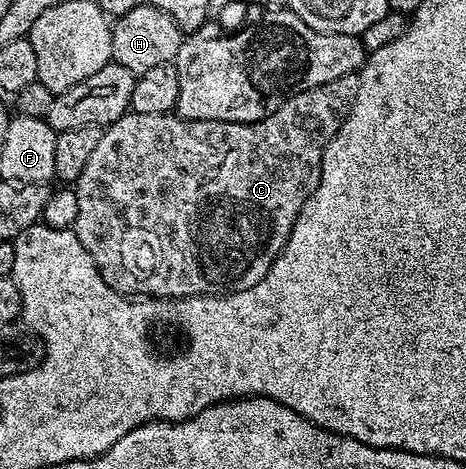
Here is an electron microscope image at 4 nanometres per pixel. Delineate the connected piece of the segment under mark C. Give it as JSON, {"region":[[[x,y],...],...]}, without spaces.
{"region":[[[359,74],[326,81],[326,85],[318,85],[314,89],[306,89],[290,97],[281,107],[274,109],[270,117],[257,123],[198,121],[197,119],[182,119],[175,113],[159,115],[158,113],[132,111],[124,115],[104,128],[102,141],[98,141],[90,162],[87,163],[86,169],[82,169],[82,177],[78,177],[74,185],[78,197],[78,217],[74,233],[80,242],[80,249],[88,256],[94,257],[96,270],[104,278],[104,283],[110,290],[129,297],[151,297],[163,300],[185,297],[231,297],[236,291],[250,289],[250,285],[258,285],[258,281],[266,277],[270,265],[274,265],[274,261],[282,253],[290,229],[302,205],[306,205],[314,189],[318,189],[322,153],[330,140],[340,132],[341,125],[346,121],[354,105],[354,97],[358,97],[359,84]]]}

